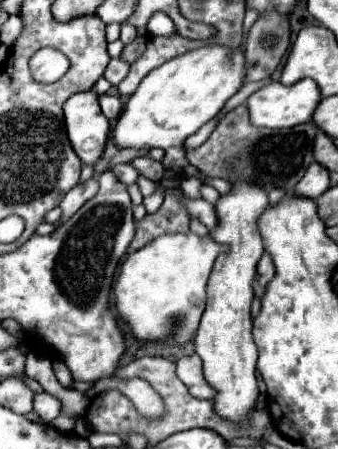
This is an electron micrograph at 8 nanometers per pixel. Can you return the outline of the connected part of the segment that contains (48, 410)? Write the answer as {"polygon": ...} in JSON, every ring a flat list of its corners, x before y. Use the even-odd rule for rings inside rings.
{"polygon":[[46,392,35,394,33,409,38,413,45,424,49,424,59,415,60,408,60,402,56,397]]}

